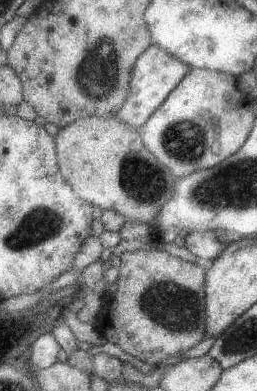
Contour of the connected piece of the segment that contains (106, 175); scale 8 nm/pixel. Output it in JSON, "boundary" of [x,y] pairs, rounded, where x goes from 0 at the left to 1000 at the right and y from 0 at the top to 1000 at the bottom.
{"boundary":[[[331,299],[233,325],[210,361],[230,440],[307,506],[381,527],[397,540],[447,537],[490,565],[525,563],[564,575],[603,568],[626,527],[673,501],[681,455],[658,435],[619,425],[588,394],[572,394],[541,348],[541,330],[463,312],[451,299]]]}

